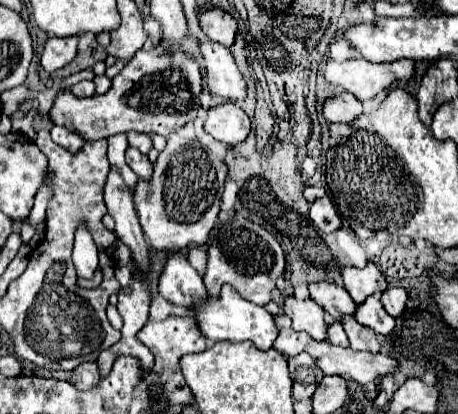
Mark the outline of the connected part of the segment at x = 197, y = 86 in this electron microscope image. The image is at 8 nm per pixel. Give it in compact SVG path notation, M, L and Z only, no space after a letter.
M161 45L147 51L139 49L133 61L129 61L113 79L113 85L105 95L79 99L69 91L59 91L49 115L53 123L79 133L87 141L107 139L115 133L127 131L169 137L173 131L197 117L201 107L201 83L201 69L197 61L193 61L185 51L165 49Z

